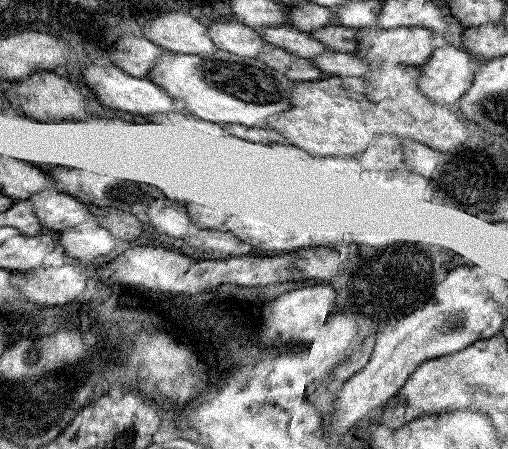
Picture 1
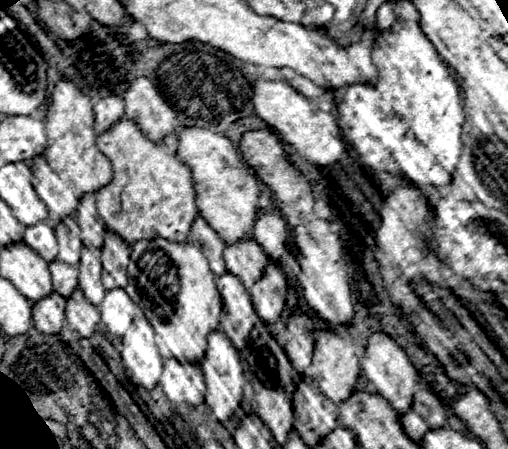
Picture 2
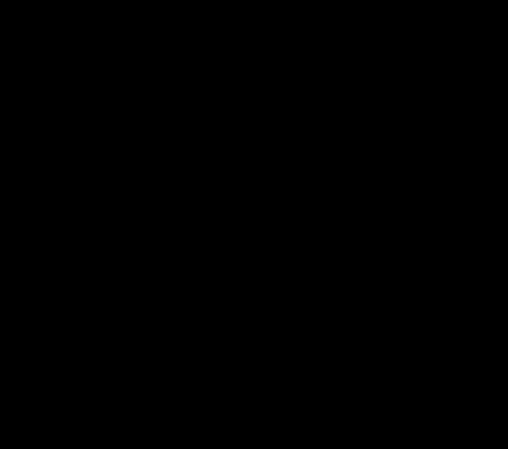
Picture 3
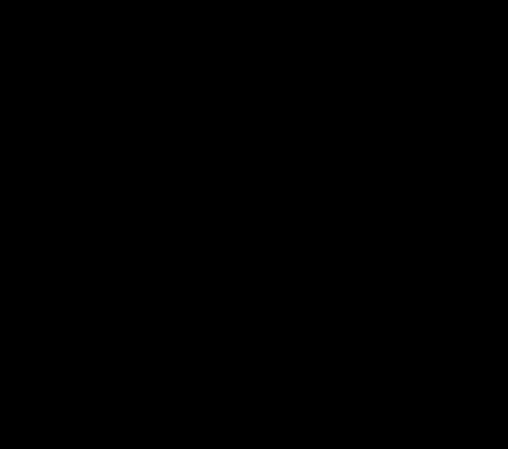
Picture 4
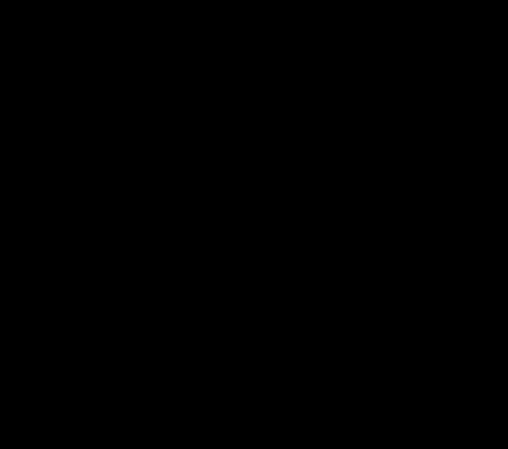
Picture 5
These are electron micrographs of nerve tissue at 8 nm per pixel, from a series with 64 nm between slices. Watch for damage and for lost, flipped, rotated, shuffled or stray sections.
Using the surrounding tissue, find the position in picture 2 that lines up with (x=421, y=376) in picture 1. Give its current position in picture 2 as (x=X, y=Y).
(x=275, y=8)

